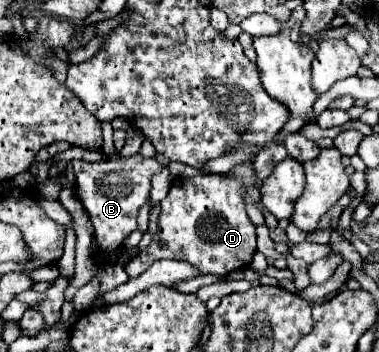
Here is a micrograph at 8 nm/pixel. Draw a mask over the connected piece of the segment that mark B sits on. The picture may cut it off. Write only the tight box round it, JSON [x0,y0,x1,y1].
[71,157,165,251]

